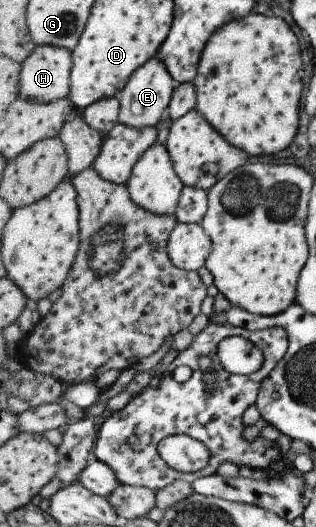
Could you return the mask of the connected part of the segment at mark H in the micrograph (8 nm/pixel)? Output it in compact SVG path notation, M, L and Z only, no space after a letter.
M36 45L36 50L22 64L20 97L41 103L68 98L73 65L73 53L69 49Z

